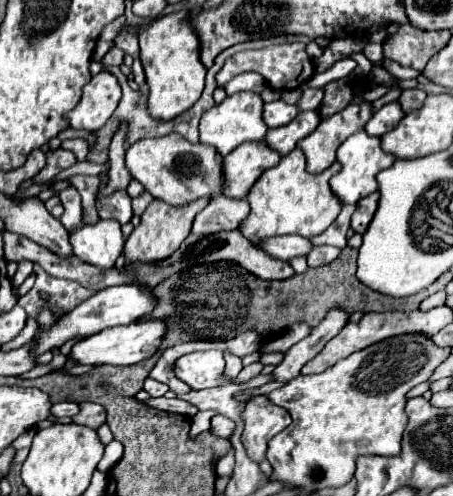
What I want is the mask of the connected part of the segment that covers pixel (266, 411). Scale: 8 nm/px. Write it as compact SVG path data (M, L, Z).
M267 395L251 397L241 411L241 417L245 423L241 441L247 455L257 463L265 459L267 443L271 441L271 437L275 437L291 423L291 415L283 407L271 403Z

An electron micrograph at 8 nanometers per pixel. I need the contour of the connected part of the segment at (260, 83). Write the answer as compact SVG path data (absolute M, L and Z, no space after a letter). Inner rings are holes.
M251 71L251 73L241 73L235 79L231 79L225 85L225 91L227 91L227 95L233 95L235 91L255 91L255 93L261 93L265 87L267 87L267 81L263 79L263 75Z

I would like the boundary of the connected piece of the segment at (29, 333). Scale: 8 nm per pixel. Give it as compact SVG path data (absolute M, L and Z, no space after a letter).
M27 318L25 327L22 329L20 334L11 340L9 343L6 343L1 346L1 351L12 351L13 349L18 349L23 346L27 341L30 341L36 332L39 330L39 325L33 318Z

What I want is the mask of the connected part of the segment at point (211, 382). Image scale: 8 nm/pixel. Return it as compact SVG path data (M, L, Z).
M197 351L183 355L175 361L175 375L193 389L207 389L227 383L221 381L223 367L225 361L221 351Z

